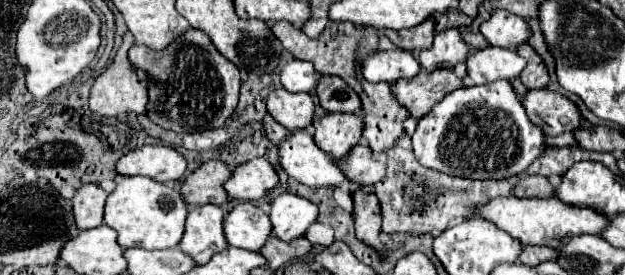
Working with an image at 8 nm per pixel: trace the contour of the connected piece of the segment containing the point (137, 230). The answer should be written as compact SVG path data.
M129 176L109 194L105 204L105 224L119 232L123 248L145 248L145 250L167 250L175 248L185 232L187 202L179 190L147 178Z

